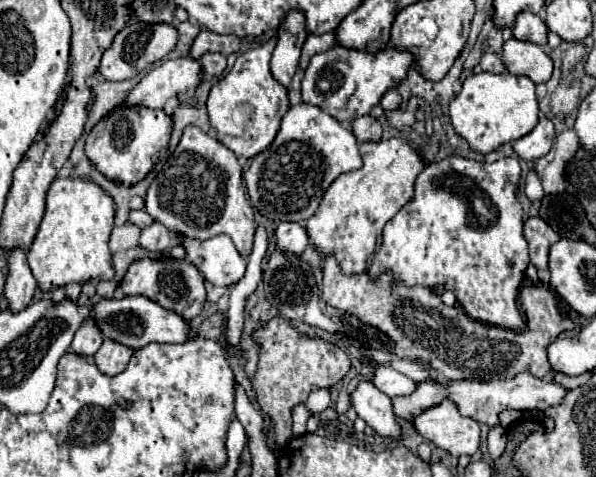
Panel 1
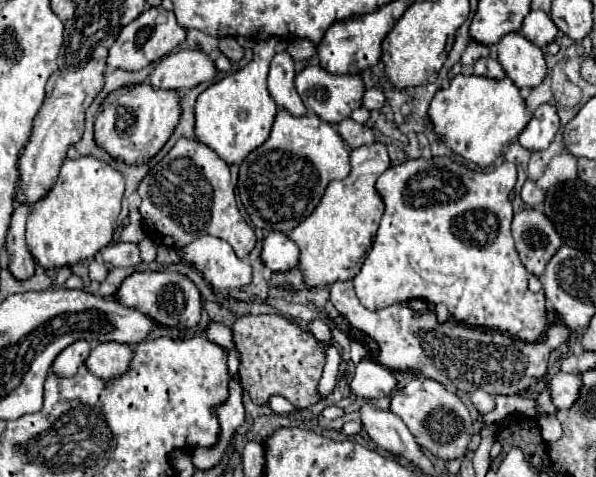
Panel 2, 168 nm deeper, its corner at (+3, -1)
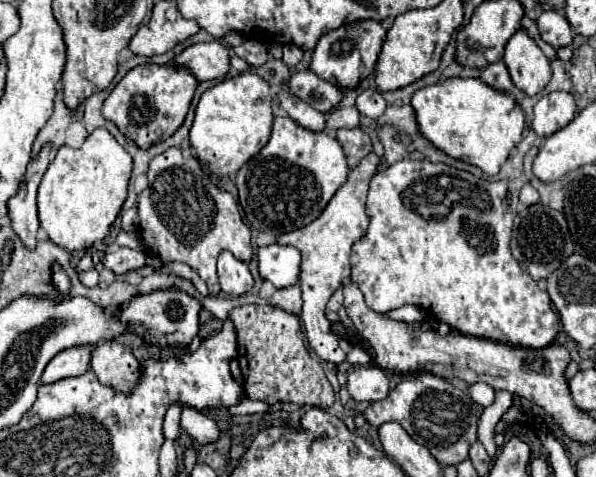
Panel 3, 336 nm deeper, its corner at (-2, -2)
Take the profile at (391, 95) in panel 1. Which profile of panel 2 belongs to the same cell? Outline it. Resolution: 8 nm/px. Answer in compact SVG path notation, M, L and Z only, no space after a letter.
M372 88L372 90L366 90L364 100L362 100L362 106L364 106L364 108L368 108L368 110L380 110L380 108L384 106L384 102L386 102L384 92L382 92L382 90Z

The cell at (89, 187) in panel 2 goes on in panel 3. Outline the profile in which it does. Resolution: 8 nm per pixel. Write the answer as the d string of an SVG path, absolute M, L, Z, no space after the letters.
M103 127L95 129L81 149L69 149L67 145L59 147L43 175L37 197L39 221L47 237L69 251L85 251L95 241L103 241L127 199L131 167L131 155Z

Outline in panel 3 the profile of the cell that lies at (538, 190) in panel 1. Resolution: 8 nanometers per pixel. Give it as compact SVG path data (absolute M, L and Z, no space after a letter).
M527 183L527 185L523 185L523 187L521 187L519 201L521 201L521 203L525 203L525 205L533 205L533 203L537 203L537 201L539 201L539 193L537 193L537 191Z

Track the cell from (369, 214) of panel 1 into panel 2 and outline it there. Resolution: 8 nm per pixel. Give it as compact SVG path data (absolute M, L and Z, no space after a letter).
M380 142L360 146L350 152L350 162L352 172L344 180L330 182L330 188L326 188L318 208L290 232L290 238L300 248L300 268L308 286L328 286L338 280L352 280L360 272L360 264L370 250L374 232L378 230L384 204L374 184L378 176L390 168L388 150Z

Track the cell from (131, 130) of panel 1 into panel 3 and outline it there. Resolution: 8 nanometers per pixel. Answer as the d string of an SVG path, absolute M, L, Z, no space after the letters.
M173 63L137 65L109 93L103 103L103 115L105 119L113 121L119 131L133 139L141 149L147 149L155 141L165 141L181 127L189 111L195 87L197 79L189 69L177 67Z

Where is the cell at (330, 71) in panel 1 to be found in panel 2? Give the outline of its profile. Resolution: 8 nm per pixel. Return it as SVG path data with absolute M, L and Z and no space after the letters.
M308 64L298 76L296 76L296 90L308 108L308 112L314 112L322 120L330 124L340 124L344 118L348 118L356 108L362 106L362 96L366 92L364 78L360 74L330 74L320 64Z

